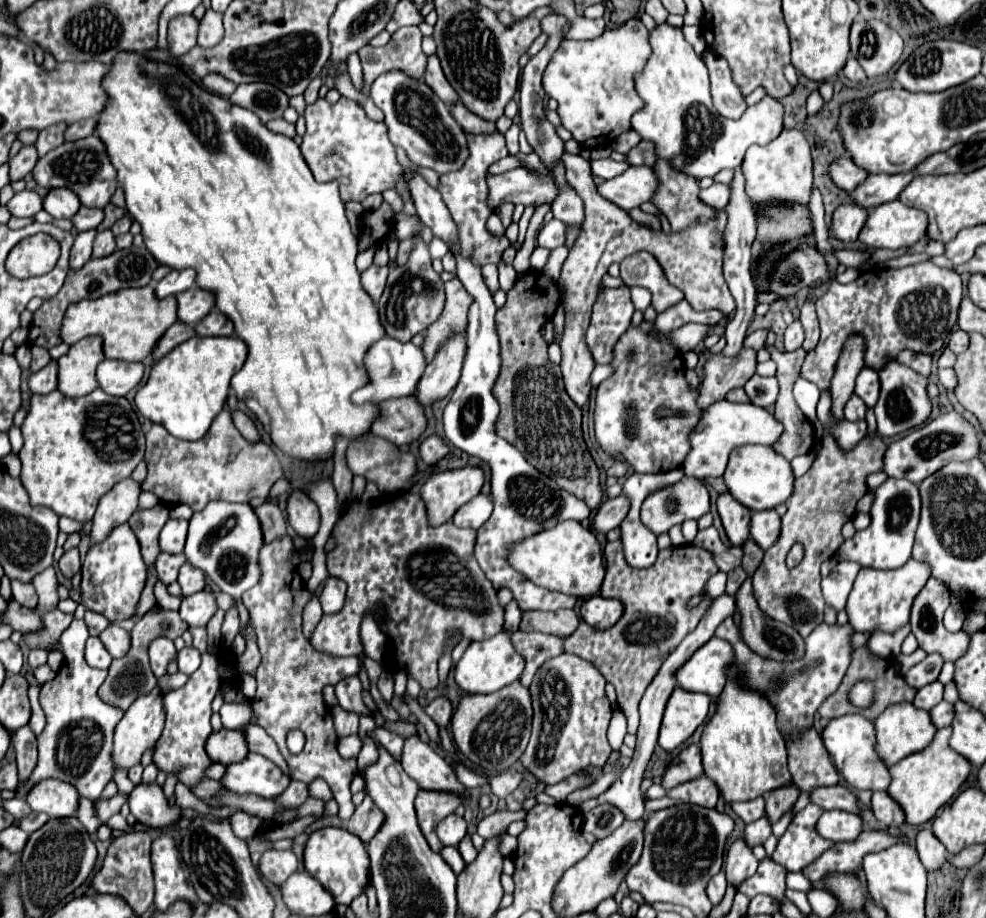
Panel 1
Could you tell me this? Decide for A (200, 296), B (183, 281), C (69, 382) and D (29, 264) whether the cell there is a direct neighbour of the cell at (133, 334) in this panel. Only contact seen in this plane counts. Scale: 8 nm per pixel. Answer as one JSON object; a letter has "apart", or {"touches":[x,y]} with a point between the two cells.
{"A":{"touches":[176,307]},"B":{"touches":[159,298]},"C":{"touches":[93,335]},"D":"apart"}

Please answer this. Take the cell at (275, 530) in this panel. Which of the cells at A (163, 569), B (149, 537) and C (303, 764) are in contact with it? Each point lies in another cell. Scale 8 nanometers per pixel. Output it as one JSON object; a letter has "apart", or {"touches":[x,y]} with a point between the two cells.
{"A":"apart","B":"apart","C":{"touches":[275,539]}}

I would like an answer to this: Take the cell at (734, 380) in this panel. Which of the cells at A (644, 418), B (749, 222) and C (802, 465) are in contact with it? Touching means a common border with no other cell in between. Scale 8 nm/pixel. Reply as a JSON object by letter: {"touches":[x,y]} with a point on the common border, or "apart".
{"A":{"touches":[695,400]},"B":{"touches":[731,354]},"C":"apart"}

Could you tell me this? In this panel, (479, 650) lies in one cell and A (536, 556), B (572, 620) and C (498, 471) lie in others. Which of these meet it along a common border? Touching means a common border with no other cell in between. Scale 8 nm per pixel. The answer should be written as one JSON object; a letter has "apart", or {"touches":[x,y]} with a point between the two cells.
{"A":"apart","B":{"touches":[520,621]},"C":{"touches":[518,605]}}

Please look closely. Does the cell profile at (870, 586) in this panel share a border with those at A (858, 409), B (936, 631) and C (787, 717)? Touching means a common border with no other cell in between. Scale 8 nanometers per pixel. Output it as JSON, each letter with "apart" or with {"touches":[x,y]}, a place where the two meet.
{"A":"apart","B":{"touches":[915,598]},"C":{"touches":[852,626]}}

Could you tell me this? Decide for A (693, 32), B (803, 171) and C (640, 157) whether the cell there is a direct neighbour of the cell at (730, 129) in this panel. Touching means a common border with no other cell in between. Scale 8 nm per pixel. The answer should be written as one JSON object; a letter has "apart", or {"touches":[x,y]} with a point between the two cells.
{"A":{"touches":[689,42]},"B":{"touches":[760,145]},"C":{"touches":[654,144]}}

